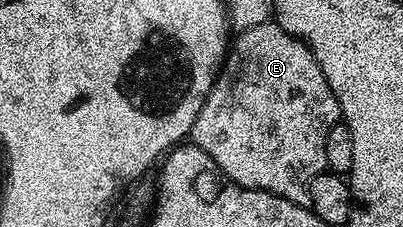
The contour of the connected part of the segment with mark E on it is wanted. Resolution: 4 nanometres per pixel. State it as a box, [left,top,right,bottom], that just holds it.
[190,23,341,206]

